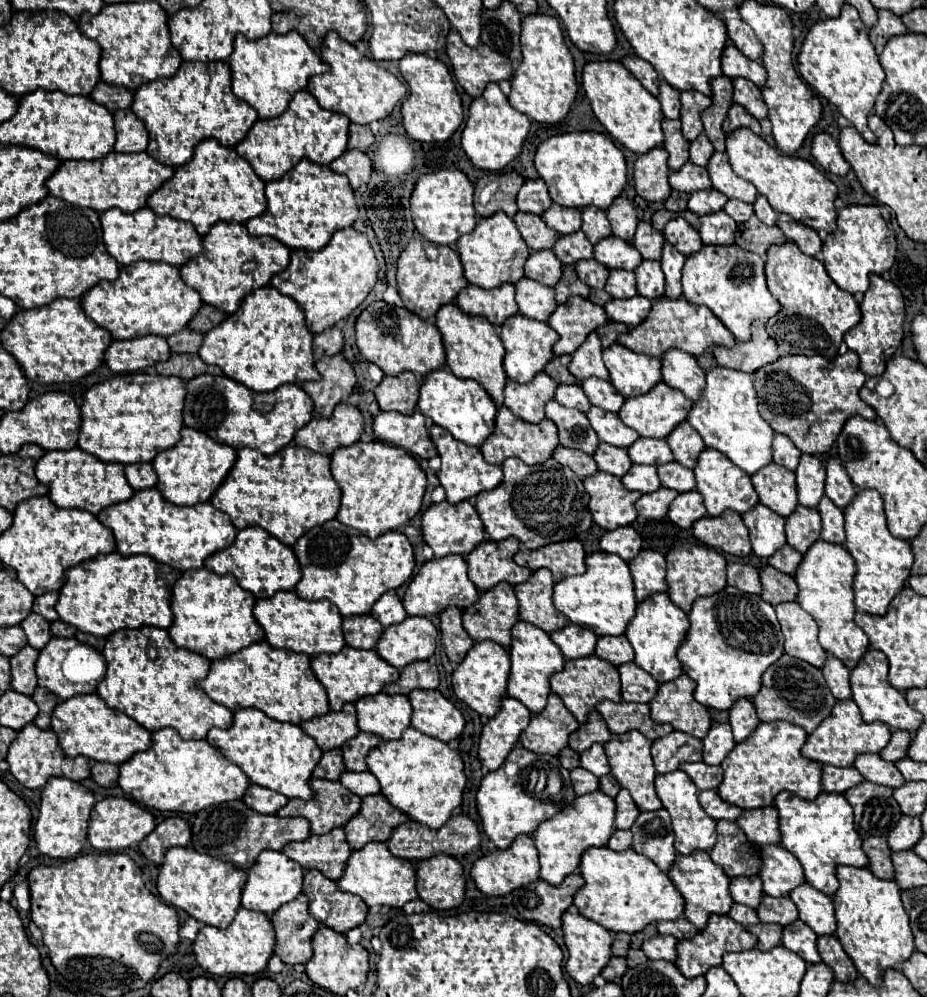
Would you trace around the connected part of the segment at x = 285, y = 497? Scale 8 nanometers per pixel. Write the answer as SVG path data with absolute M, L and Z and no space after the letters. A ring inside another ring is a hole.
M288 445L274 455L262 455L250 447L240 449L236 465L210 503L230 515L236 529L258 525L292 547L302 533L336 517L340 497L340 487L330 473L330 457L306 447Z

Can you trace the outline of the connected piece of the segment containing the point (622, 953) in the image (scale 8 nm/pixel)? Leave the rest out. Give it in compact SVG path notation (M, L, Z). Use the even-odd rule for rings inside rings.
M616 933L614 943L612 943L612 955L614 957L626 957L630 949L630 935L628 933Z

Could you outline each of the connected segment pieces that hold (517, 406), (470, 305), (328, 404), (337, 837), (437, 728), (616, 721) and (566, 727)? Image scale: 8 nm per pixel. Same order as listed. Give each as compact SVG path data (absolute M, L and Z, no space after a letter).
M540 373L530 381L530 385L518 385L514 381L508 381L504 391L504 405L518 417L522 417L528 423L540 423L544 415L544 405L554 399L558 383L548 375Z
M506 283L496 289L482 289L482 287L466 287L458 293L458 307L468 315L486 317L492 325L502 325L506 317L518 313L516 305L516 287Z
M342 353L334 357L324 357L316 361L316 369L322 375L322 381L308 381L304 383L304 391L314 399L314 409L322 417L330 417L334 407L356 387L356 375L352 363L342 357Z
M342 827L332 829L328 835L312 835L312 837L308 837L302 843L290 843L282 851L290 859L294 859L296 863L300 863L304 869L318 869L318 871L322 871L332 881L338 881L342 877L342 873L346 869L346 861L352 855L352 849L350 849L350 845L346 841L346 835L344 835Z
M414 691L410 693L412 703L412 727L426 731L440 741L452 741L464 731L462 713L440 693L440 691Z
M602 701L596 705L596 711L604 717L604 721L608 723L608 729L614 735L636 729L650 741L656 741L662 737L662 731L656 731L658 725L650 717L650 705L626 703L626 701L622 701L622 703Z
M550 693L548 705L542 713L534 715L526 733L522 733L520 743L532 753L558 755L568 747L568 737L580 727L574 715L564 707L562 699L556 693Z

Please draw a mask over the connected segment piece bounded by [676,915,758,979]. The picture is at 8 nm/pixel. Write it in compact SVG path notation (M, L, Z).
M710 915L708 927L704 931L700 931L690 941L678 941L678 961L676 961L676 965L688 979L694 979L698 975L704 975L710 967L722 965L722 955L726 951L754 949L756 943L758 943L758 939L752 933L748 933L744 925L738 925L728 915Z

